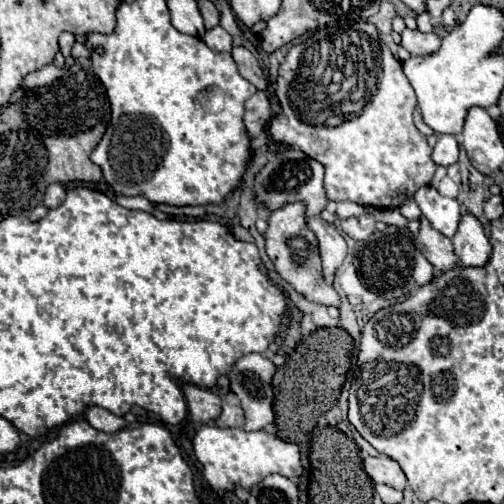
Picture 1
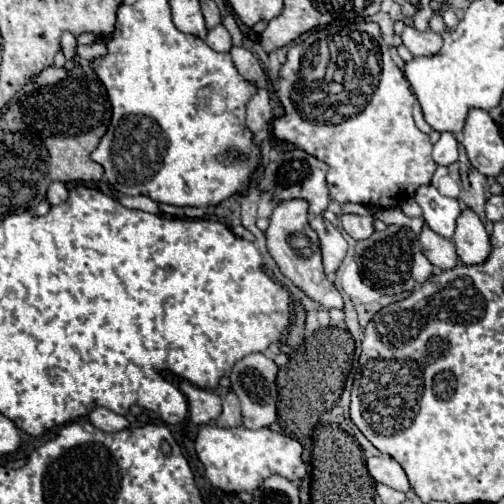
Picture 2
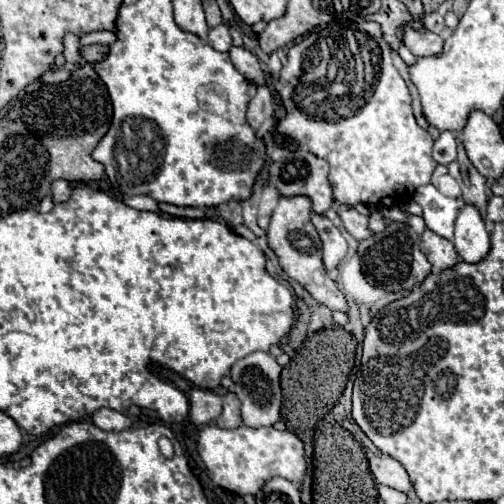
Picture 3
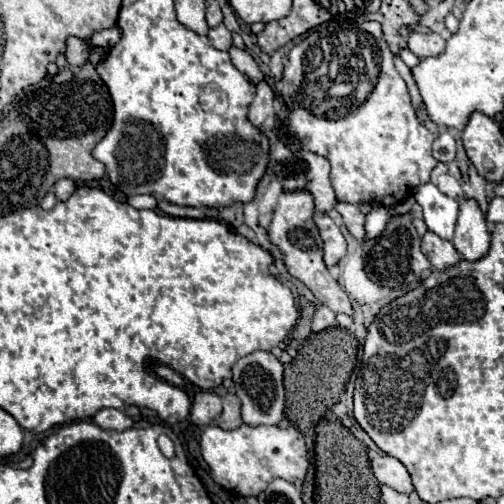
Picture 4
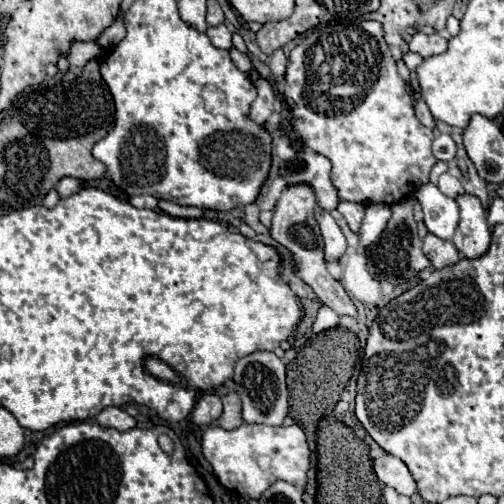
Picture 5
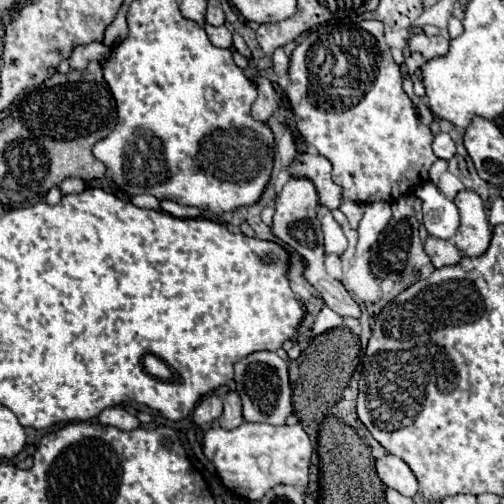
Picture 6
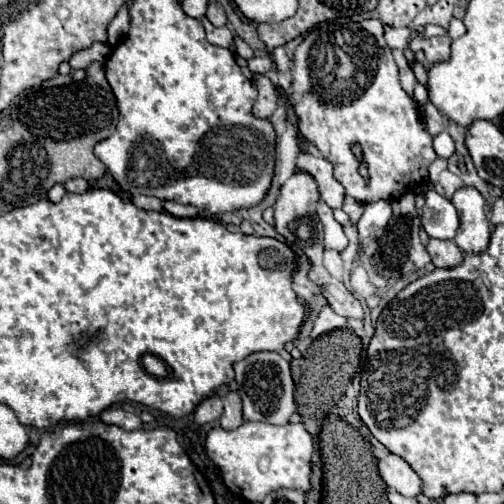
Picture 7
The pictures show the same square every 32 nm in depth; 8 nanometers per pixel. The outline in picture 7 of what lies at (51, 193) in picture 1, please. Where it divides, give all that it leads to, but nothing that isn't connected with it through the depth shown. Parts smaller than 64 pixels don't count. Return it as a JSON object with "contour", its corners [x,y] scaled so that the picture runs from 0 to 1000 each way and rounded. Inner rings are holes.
{"contour":[[[143,353],[143,357],[127,361],[127,369],[135,381],[175,381],[183,373],[167,353]]]}

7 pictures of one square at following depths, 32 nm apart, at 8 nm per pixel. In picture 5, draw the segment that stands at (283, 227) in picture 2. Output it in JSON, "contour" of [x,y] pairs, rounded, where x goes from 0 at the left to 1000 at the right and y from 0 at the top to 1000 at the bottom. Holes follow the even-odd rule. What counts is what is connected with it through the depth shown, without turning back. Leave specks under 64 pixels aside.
{"contour":[[[595,361],[595,365],[571,365],[552,401],[548,401],[548,413],[544,413],[544,433],[540,433],[540,452],[536,452],[536,464],[548,480],[556,480],[563,492],[571,492],[583,508],[583,520],[587,520],[587,536],[591,536],[591,548],[611,563],[619,567],[619,575],[631,583],[631,595],[647,607],[655,607],[667,623],[687,623],[687,627],[706,627],[706,607],[702,599],[694,595],[694,587],[687,583],[683,567],[663,556],[647,528],[643,528],[643,480],[639,480],[639,464],[635,464],[635,452],[631,452],[631,440],[623,433],[623,413],[627,413],[627,389],[623,389],[623,377]]]}

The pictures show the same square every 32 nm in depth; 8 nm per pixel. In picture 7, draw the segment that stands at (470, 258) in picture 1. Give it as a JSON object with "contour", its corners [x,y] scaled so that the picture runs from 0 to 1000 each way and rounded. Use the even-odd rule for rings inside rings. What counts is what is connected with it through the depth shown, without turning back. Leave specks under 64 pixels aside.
{"contour":[[[917,369],[897,385],[893,401],[913,425],[913,452],[901,472],[909,492],[925,504],[960,500],[972,480],[972,444],[960,417],[964,397],[956,385],[944,373]]]}

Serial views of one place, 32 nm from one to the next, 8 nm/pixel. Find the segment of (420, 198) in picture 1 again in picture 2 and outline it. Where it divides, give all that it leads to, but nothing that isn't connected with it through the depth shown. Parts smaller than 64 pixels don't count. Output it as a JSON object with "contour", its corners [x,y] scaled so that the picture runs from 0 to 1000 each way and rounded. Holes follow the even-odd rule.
{"contour":[[[857,365],[833,369],[821,385],[821,397],[837,409],[845,444],[893,476],[905,452],[905,433],[913,425],[913,401],[905,393],[877,389]]]}

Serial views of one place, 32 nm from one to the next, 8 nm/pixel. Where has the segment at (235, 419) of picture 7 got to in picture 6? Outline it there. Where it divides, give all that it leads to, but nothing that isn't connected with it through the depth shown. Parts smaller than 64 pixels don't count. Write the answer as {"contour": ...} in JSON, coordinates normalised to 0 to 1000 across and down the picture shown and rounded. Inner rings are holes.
{"contour":[[[452,778],[444,790],[444,821],[437,825],[437,845],[444,853],[464,853],[484,837],[480,829],[480,798],[468,778]]]}

